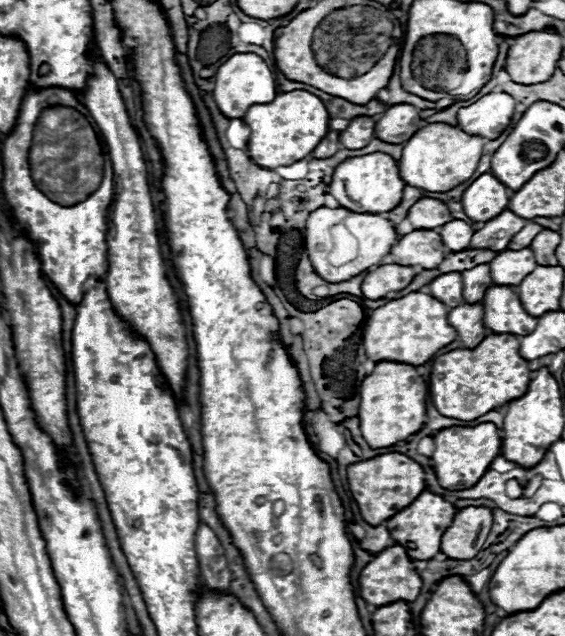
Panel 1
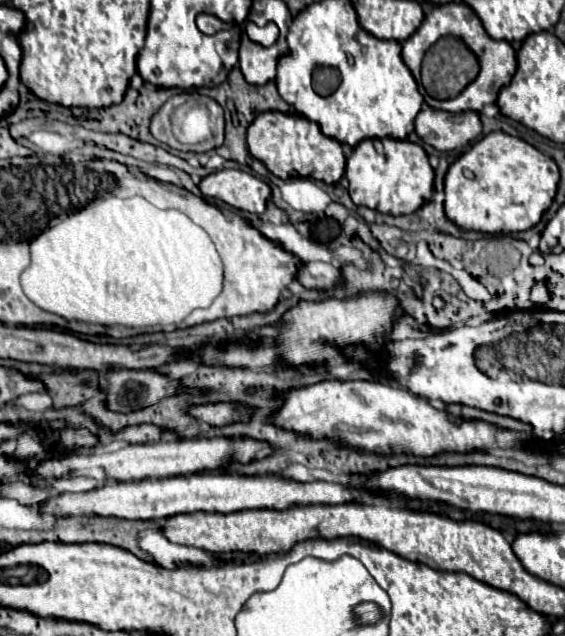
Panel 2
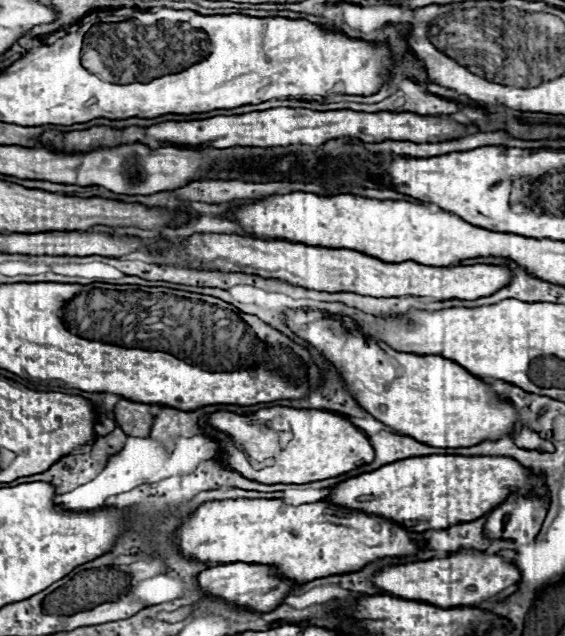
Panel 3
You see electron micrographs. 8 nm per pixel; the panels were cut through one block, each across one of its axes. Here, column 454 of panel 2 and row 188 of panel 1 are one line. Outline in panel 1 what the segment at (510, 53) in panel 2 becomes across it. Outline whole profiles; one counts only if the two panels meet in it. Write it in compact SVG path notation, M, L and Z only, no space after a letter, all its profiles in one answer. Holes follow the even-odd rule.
M32 84L26 90L24 102L20 106L20 114L16 120L14 130L2 140L2 164L4 164L4 178L2 190L6 202L12 206L12 212L18 220L18 226L38 242L40 266L42 272L58 286L58 290L72 302L78 304L84 294L84 282L90 276L102 278L106 272L106 214L108 206L112 204L112 162L104 162L104 176L96 192L92 192L84 202L74 206L60 206L44 196L38 188L34 188L30 170L28 170L28 146L32 144L32 126L40 116L44 106L52 106L52 102L64 102L64 106L82 108L76 98L76 92L66 88L34 88Z

